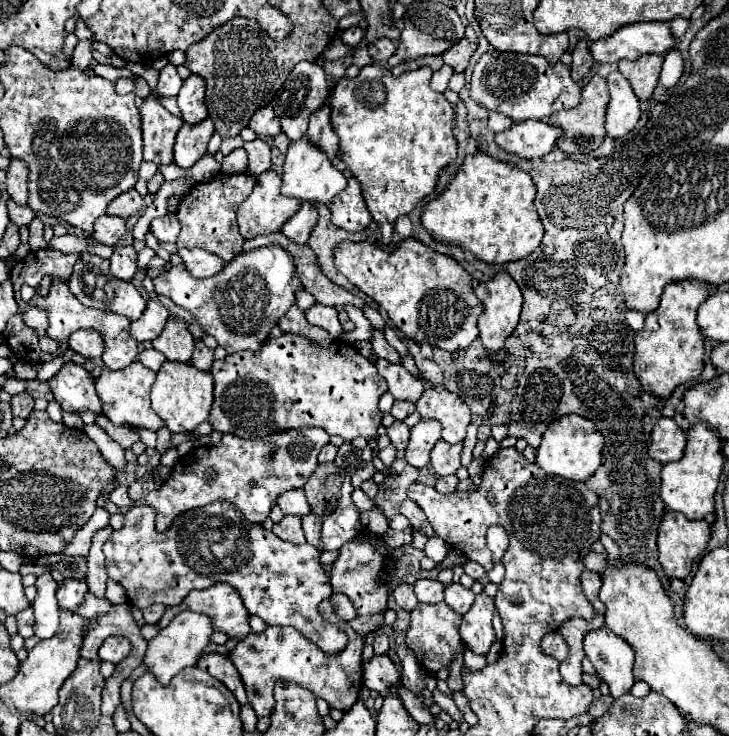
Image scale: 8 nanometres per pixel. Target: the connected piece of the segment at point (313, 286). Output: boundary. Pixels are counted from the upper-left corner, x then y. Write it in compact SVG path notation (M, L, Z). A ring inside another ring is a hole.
M272 233L272 235L264 235L264 237L256 237L252 241L246 241L244 243L244 251L250 251L252 247L260 247L260 245L266 245L266 243L278 243L282 245L284 249L288 249L294 257L294 263L296 263L296 271L298 271L298 277L304 285L304 289L308 293L312 293L316 297L318 303L322 305L346 305L346 303L352 303L356 305L358 309L364 305L364 301L346 291L344 287L332 283L320 269L318 265L318 259L316 259L316 253L310 249L310 245L298 245L294 241L290 241L288 237L284 237L282 233Z

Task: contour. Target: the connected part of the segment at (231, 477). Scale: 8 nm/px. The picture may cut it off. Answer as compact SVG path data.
M300 427L278 431L264 439L240 439L226 433L218 445L196 447L180 457L172 467L172 475L160 489L146 495L146 505L156 511L156 529L166 531L174 517L204 507L214 501L234 503L250 523L264 523L276 499L290 489L300 489L316 469L320 449L330 443L330 435L320 427Z

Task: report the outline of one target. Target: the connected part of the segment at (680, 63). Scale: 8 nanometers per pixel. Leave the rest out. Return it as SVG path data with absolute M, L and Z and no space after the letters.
M672 49L666 57L664 57L664 65L662 65L662 73L660 73L660 85L664 85L666 89L674 87L678 83L678 79L684 73L684 59L680 55L678 49Z

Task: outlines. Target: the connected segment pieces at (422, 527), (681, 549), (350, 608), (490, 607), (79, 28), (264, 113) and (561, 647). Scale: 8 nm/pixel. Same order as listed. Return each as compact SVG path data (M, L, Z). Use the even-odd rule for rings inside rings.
M406 499L406 501L402 503L402 507L400 507L400 513L410 521L412 529L416 529L416 531L424 533L426 537L434 537L434 529L432 529L432 525L428 523L428 519L426 519L424 511L422 511L414 501Z
M668 511L658 527L660 565L668 579L688 577L694 559L706 549L710 523L690 521L684 515Z
M336 593L336 595L332 595L332 597L330 597L330 603L332 603L332 607L334 607L336 615L338 615L342 621L352 621L352 619L356 617L354 605L352 605L352 601L350 601L346 595Z
M480 593L476 595L474 607L464 615L460 635L472 653L486 655L490 651L490 645L496 641L496 633L492 629L494 611L496 611L494 599L488 597L486 593Z
M76 17L74 35L76 35L78 39L84 39L84 41L94 41L94 33L88 29L88 25L84 23L84 19L80 19L80 17Z
M266 105L266 107L258 109L258 111L252 115L248 127L250 127L258 137L276 137L276 135L282 133L282 131L280 131L280 121L276 119L276 113L272 111L272 105Z
M552 631L552 633L544 635L540 647L542 647L542 651L544 651L546 655L552 655L552 657L558 659L558 661L564 661L564 659L568 657L568 645L566 645L564 637L562 637L558 631Z

